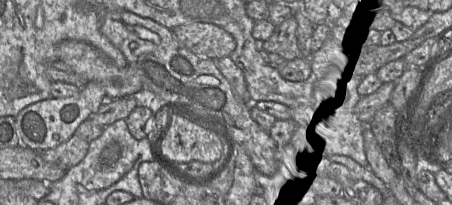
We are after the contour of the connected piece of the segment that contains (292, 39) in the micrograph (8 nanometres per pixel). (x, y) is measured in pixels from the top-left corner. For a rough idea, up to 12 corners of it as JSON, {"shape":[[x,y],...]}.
{"shape":[[294,16],[275,26],[260,43],[286,61],[299,57]]}

